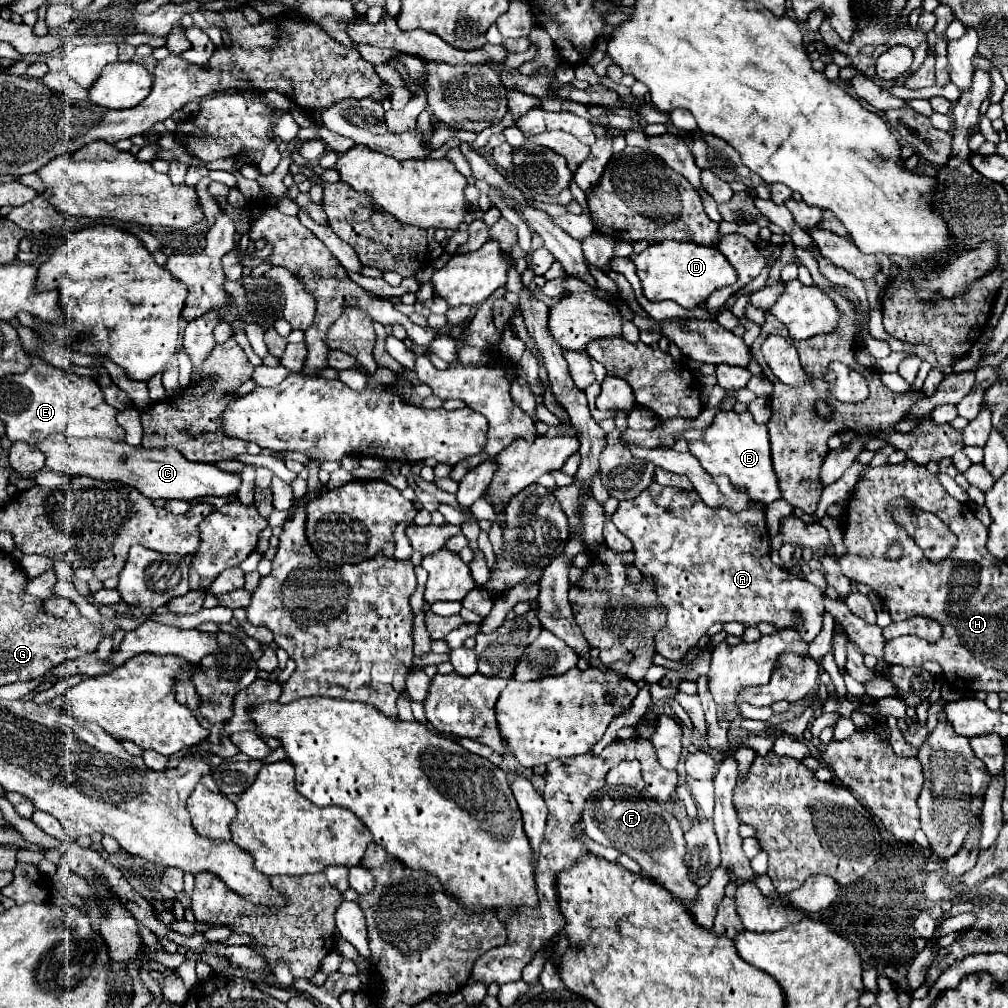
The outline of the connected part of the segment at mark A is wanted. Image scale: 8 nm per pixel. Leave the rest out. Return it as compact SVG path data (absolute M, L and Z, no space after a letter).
M651 483L639 497L635 499L629 499L629 501L621 501L615 515L613 515L613 523L615 527L627 537L631 539L633 543L633 553L635 553L635 559L633 563L637 565L637 569L643 573L645 579L651 579L655 583L655 593L657 593L657 599L659 599L659 605L665 609L667 613L667 621L663 625L663 629L659 633L655 633L655 651L659 655L663 655L665 659L671 659L671 661L677 661L681 659L697 641L701 635L707 633L707 629L713 625L713 623L729 623L729 621L737 621L737 623L743 623L745 627L755 627L759 625L761 621L767 621L775 627L793 627L797 629L797 633L801 635L801 639L805 643L811 643L821 627L823 627L823 613L825 613L825 607L823 607L823 593L819 587L811 585L809 581L805 579L799 579L799 577L793 577L789 571L777 567L773 561L771 561L771 545L769 545L769 533L767 533L767 525L765 525L765 503L757 503L753 501L753 505L749 505L745 511L729 511L727 507L707 507L701 497L697 495L697 491L677 491L677 487L663 487L659 483Z

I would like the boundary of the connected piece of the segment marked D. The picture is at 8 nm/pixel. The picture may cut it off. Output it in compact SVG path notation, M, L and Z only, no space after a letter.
M661 241L649 245L641 253L631 253L629 261L635 265L635 273L641 279L643 295L649 301L671 299L685 309L695 309L703 303L717 287L725 287L737 281L737 273L729 261L715 247L703 247L689 241Z

